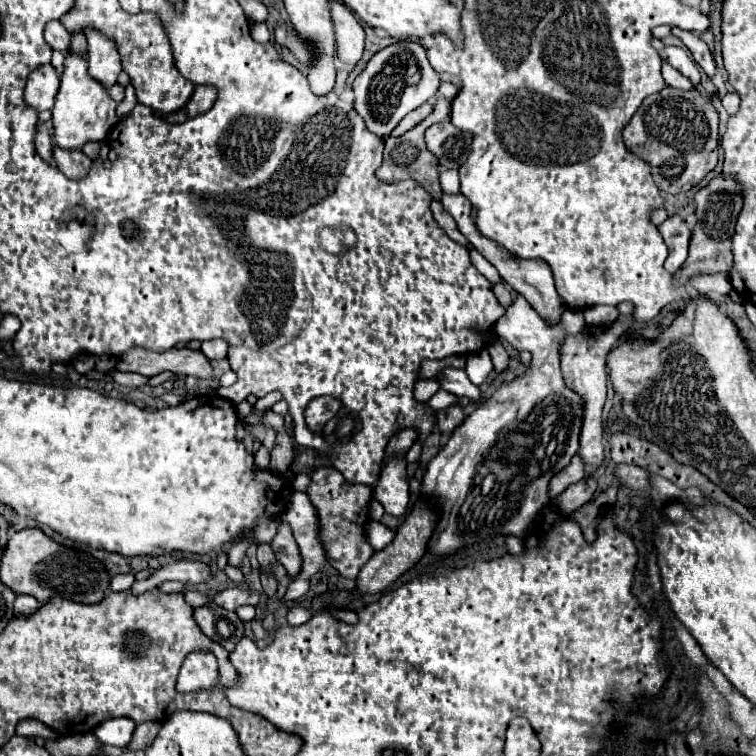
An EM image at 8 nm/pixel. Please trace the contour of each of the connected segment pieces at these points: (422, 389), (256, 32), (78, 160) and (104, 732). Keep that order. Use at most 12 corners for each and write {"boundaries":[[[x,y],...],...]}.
{"boundaries":[[[425,379],[413,389],[417,401],[429,401],[439,391],[435,379]],[[251,23],[251,37],[259,43],[269,41],[265,23]],[[57,149],[53,159],[67,177],[85,177],[91,159],[79,149]],[[127,717],[107,719],[95,727],[103,745],[127,747],[135,723]]]}

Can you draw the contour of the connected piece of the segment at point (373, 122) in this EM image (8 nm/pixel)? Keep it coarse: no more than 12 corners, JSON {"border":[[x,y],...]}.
{"border":[[399,41],[355,77],[355,109],[385,139],[435,97],[427,51]]}

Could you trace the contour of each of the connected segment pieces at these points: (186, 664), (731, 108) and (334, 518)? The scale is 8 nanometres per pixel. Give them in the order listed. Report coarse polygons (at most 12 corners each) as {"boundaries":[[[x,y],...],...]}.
{"boundaries":[[[199,649],[185,657],[177,691],[217,685],[217,659]],[[727,93],[721,99],[729,115],[739,111],[739,95]],[[333,467],[311,471],[327,561],[355,579],[375,551],[365,539],[373,489]]]}

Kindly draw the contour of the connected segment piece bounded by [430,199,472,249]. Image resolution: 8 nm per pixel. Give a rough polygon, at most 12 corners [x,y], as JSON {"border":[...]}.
{"border":[[432,199],[430,209],[447,235],[471,249],[472,245],[458,230],[441,203]]}

